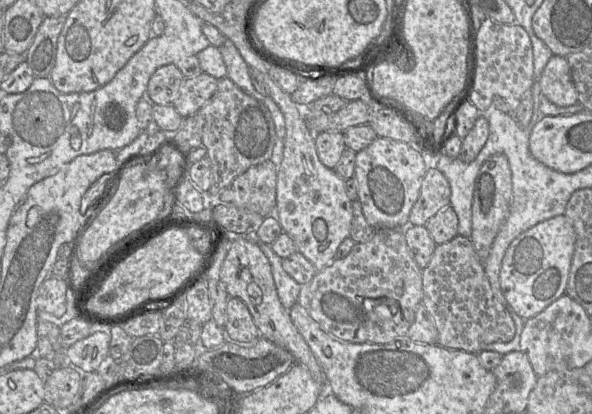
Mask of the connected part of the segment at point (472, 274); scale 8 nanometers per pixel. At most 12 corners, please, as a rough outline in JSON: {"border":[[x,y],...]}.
{"border":[[461,235],[436,246],[422,303],[437,344],[493,370],[514,322]]}

